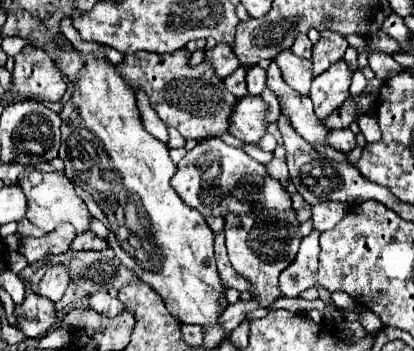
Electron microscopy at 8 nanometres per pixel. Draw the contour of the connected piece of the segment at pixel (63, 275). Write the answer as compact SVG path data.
M50 265L46 275L42 277L36 293L42 295L42 297L54 297L54 303L56 303L56 301L62 299L68 283L70 283L68 267L64 267L64 265Z

